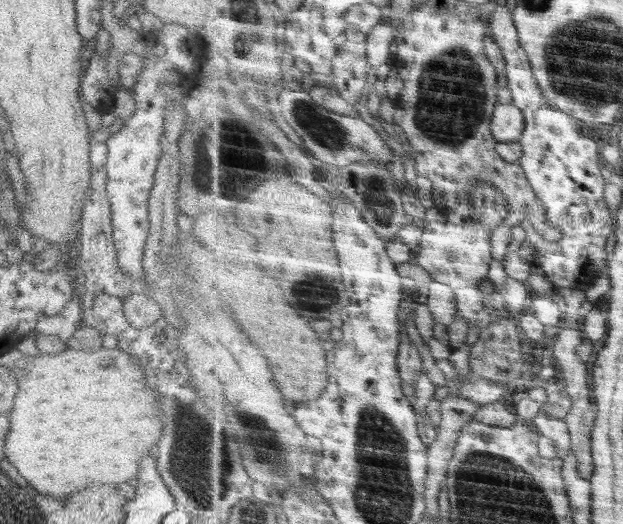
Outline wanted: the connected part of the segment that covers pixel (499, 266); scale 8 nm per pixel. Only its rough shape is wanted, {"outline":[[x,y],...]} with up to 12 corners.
{"outline":[[492,264],[490,279],[501,292],[513,317],[529,309],[530,286]]}

